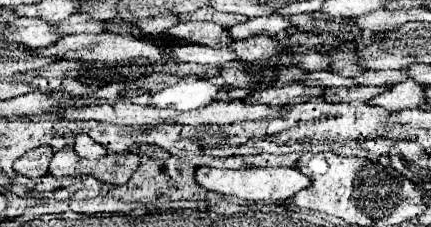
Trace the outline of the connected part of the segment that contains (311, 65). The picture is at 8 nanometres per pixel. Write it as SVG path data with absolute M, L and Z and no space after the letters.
M306 53L295 54L292 65L299 66L308 72L315 72L321 69L328 69L331 64L332 55L330 53Z

